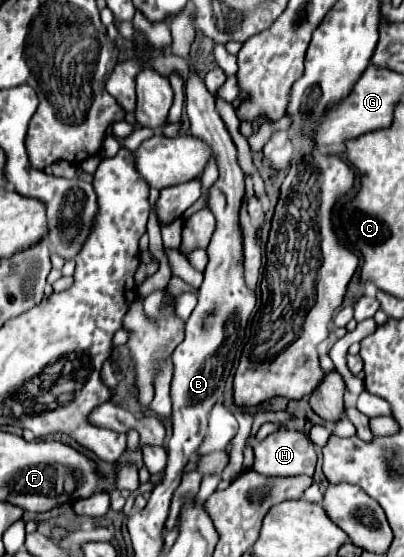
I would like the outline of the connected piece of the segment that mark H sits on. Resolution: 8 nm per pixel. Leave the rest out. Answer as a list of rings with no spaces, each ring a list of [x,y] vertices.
[[[282,428],[254,444],[254,470],[264,476],[314,476],[316,444],[306,432]]]

